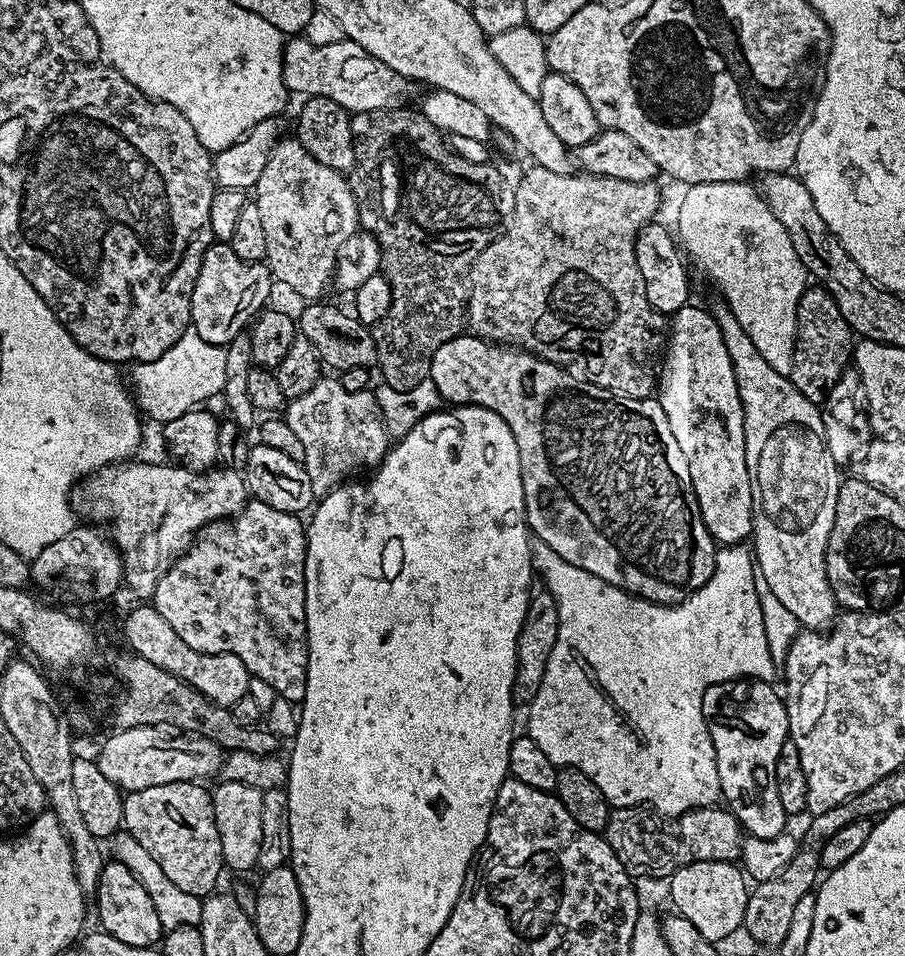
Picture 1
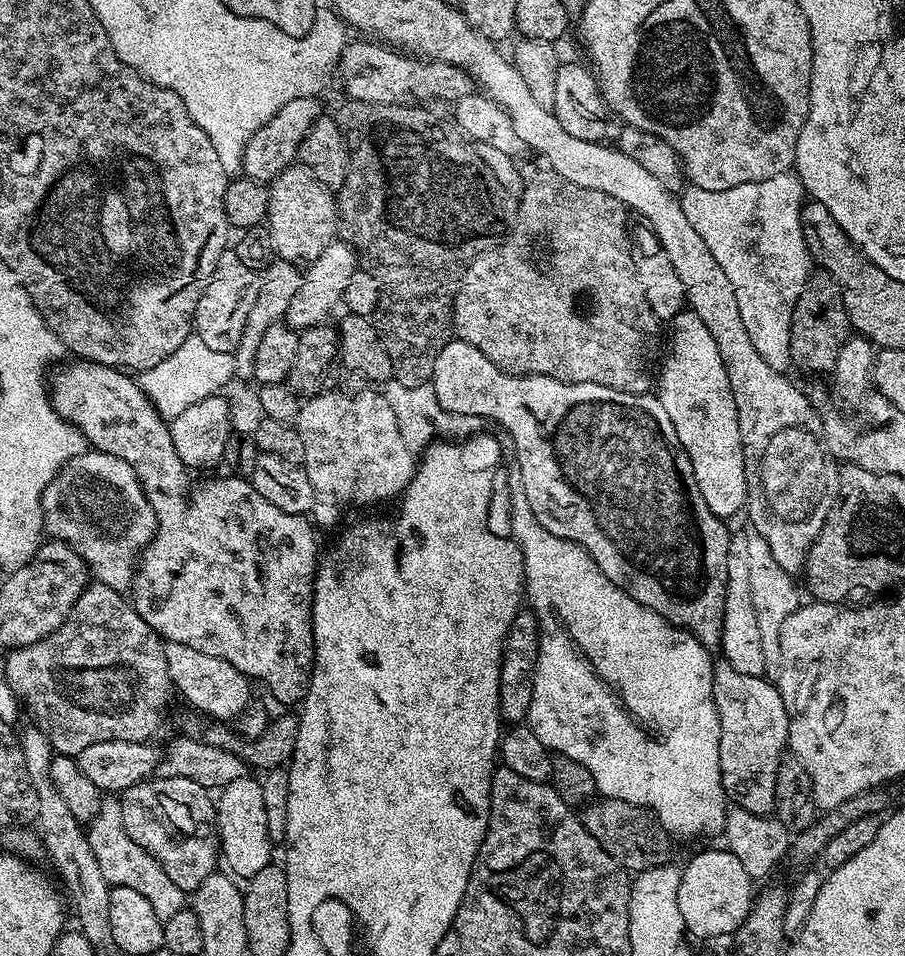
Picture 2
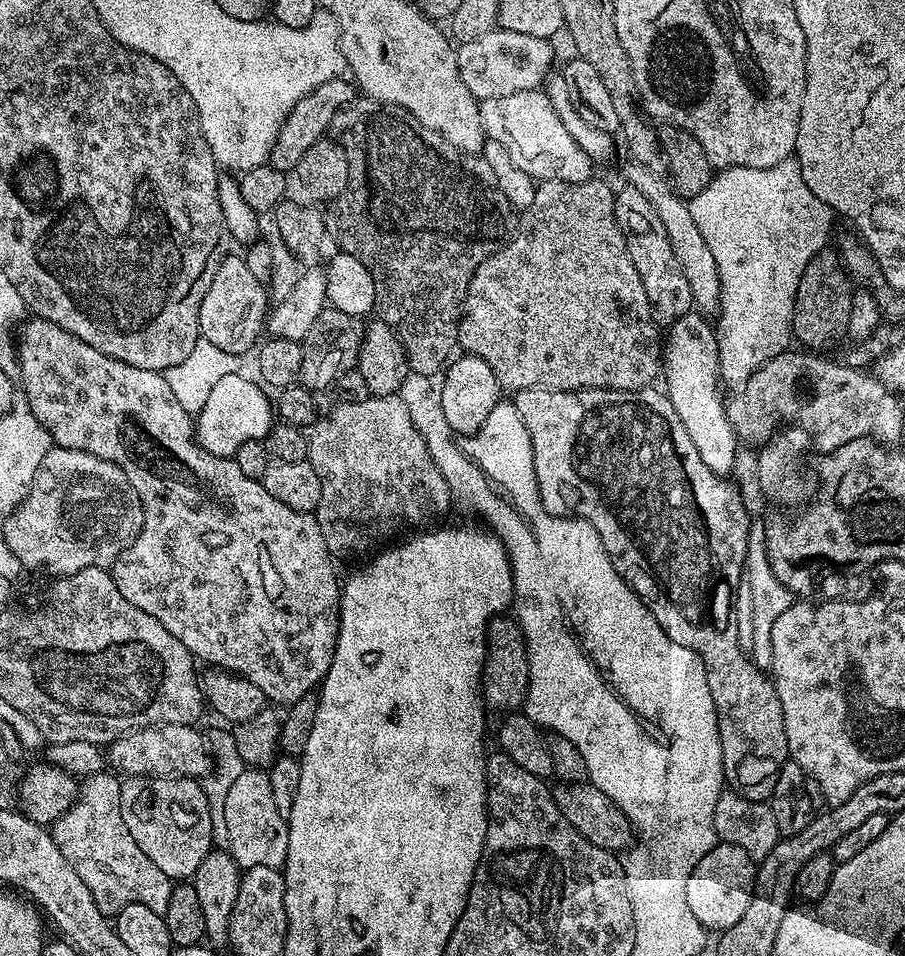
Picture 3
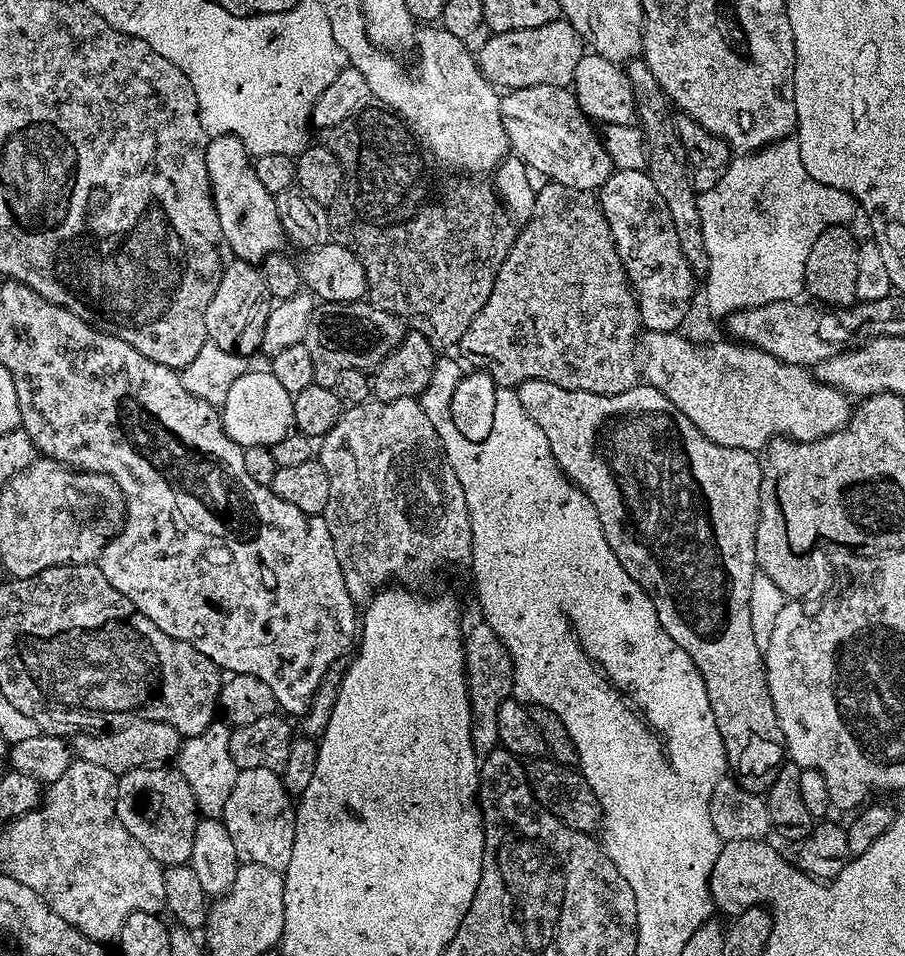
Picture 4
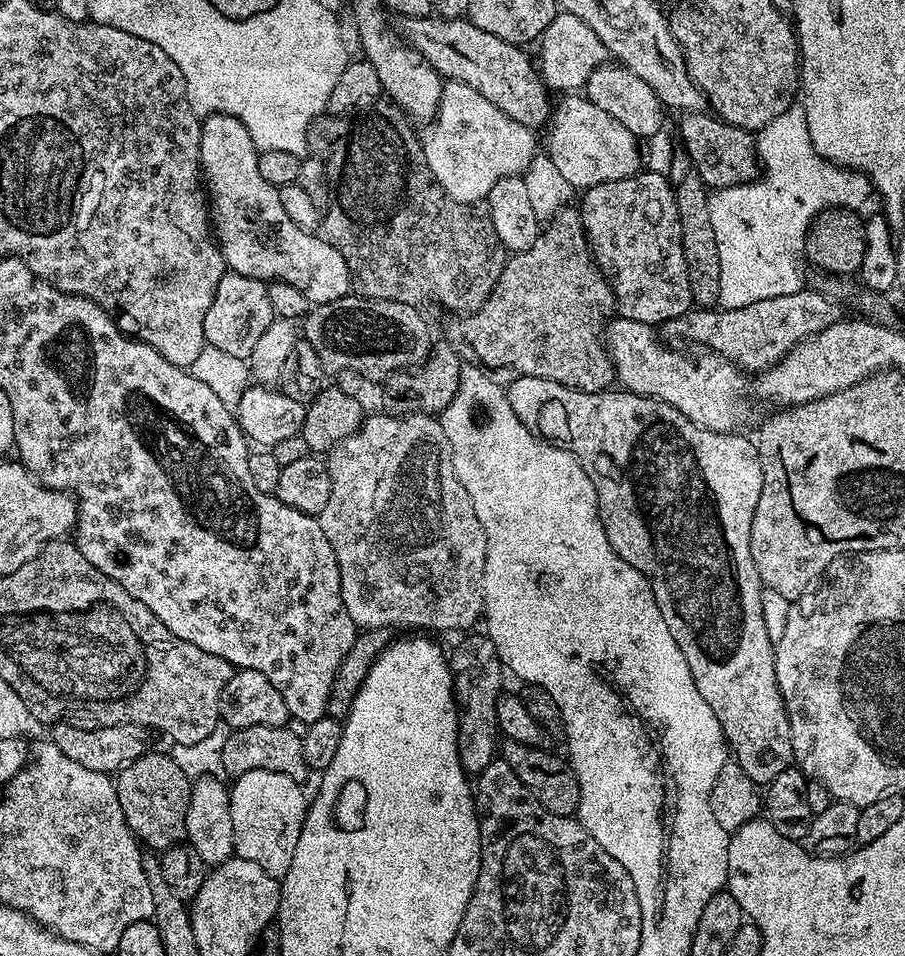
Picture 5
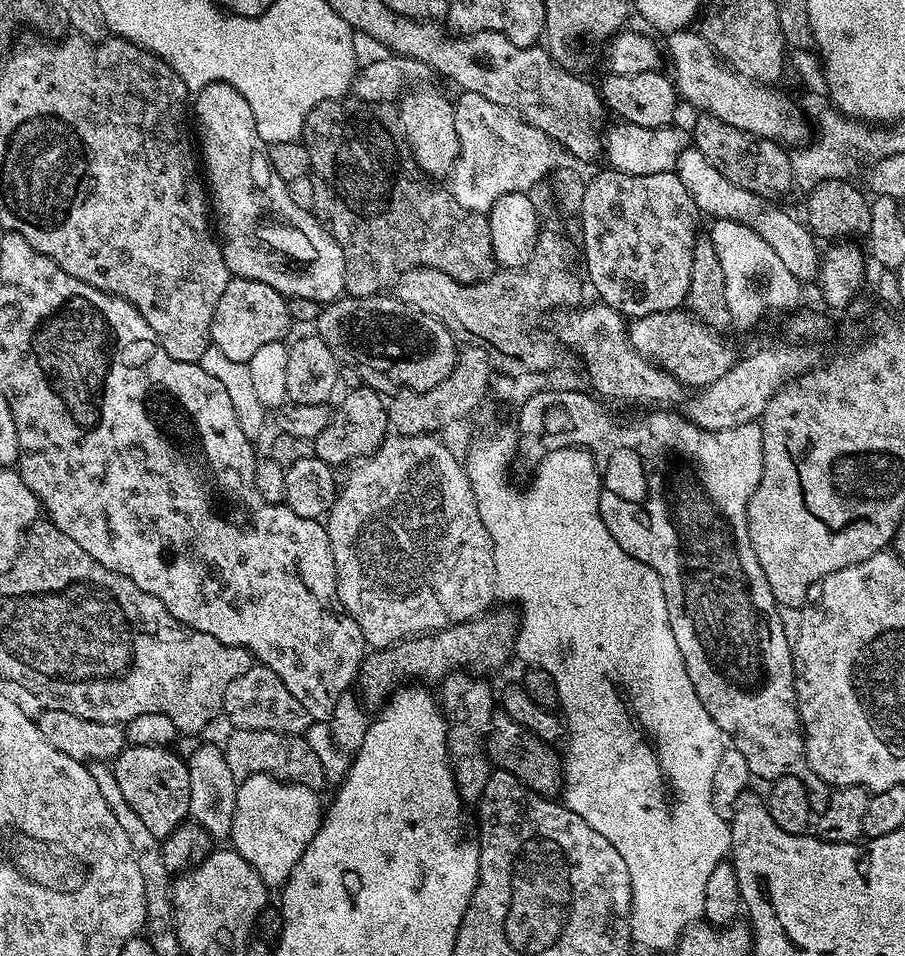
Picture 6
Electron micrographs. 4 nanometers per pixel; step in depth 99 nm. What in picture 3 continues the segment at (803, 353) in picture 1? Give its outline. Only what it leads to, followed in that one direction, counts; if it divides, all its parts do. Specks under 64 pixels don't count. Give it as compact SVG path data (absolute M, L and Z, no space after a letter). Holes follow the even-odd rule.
M825 250L814 254L802 270L802 282L798 282L794 314L792 315L792 334L797 345L808 350L828 350L839 336L848 331L854 284L844 265L840 263L835 251Z

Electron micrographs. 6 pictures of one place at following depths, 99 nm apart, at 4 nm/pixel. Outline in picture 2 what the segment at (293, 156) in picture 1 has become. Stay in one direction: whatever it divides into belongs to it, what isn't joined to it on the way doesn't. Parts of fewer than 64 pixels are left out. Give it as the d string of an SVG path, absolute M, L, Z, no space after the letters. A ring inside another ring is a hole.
M302 166L287 168L282 174L278 174L275 180L267 185L268 189L268 218L266 227L272 245L276 247L276 256L281 260L287 260L289 264L297 266L305 262L311 262L326 250L326 246L337 239L338 236L338 200L333 193L321 186Z

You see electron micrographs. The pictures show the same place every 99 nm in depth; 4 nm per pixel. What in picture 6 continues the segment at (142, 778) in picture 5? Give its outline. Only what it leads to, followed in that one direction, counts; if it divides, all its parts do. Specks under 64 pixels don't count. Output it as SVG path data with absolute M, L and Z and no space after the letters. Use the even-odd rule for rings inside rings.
M154 746L125 747L111 765L114 778L122 789L122 798L142 818L142 823L150 834L161 838L171 834L178 825L189 819L190 813L190 774L187 763L172 753L171 747L155 748Z

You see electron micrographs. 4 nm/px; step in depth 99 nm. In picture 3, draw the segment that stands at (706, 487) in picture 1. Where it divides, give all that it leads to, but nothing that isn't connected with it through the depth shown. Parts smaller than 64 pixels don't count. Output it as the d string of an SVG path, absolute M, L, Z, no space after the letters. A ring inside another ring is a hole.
M693 310L667 325L662 340L663 387L668 401L674 406L674 414L682 418L682 426L686 426L686 434L690 434L690 442L698 446L702 462L706 462L714 473L728 474L735 466L738 441L722 396L720 400L720 351L716 329L703 319L707 320L699 311Z

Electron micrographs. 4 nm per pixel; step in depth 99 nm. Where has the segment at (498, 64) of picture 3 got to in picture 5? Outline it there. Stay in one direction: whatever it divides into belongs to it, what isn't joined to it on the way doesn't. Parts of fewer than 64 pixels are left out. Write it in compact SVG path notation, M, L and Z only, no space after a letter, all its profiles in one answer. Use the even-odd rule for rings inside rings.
M557 11L556 16L546 26L538 41L538 71L541 80L549 89L560 91L560 94L572 94L583 89L588 82L588 75L596 68L601 68L609 59L606 46L599 41L597 34L582 21L568 12Z

